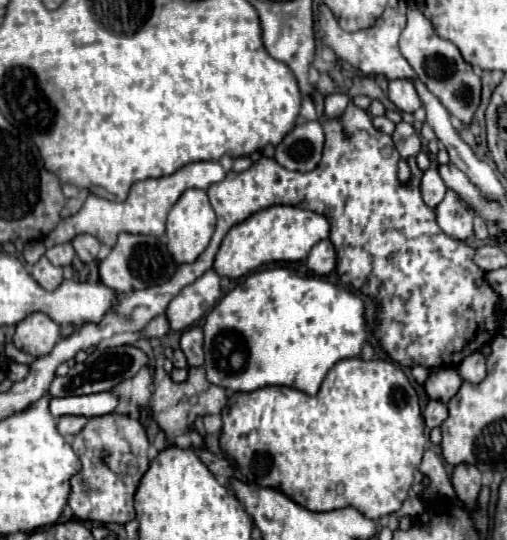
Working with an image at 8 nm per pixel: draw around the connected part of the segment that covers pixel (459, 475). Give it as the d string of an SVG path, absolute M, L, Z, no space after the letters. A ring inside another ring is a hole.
M457 464L453 468L451 482L457 492L457 498L467 508L477 508L477 496L481 490L481 472L471 464Z

